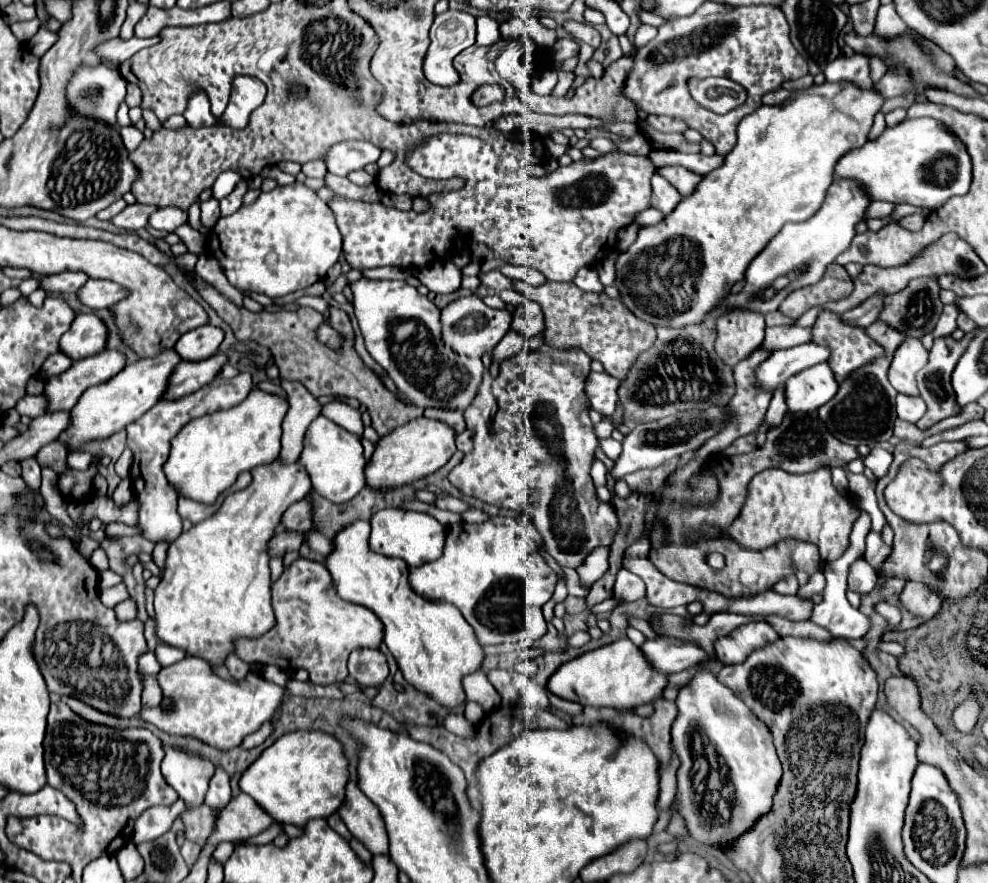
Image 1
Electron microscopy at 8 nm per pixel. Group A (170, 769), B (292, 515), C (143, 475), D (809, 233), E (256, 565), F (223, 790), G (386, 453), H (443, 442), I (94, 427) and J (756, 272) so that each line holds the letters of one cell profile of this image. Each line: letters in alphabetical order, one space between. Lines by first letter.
A
B
C
D J
E
F
G H
I

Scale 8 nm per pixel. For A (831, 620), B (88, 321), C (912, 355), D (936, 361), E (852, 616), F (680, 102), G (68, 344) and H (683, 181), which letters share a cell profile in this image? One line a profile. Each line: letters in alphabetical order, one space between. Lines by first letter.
A E
B G
C
D
F
H

